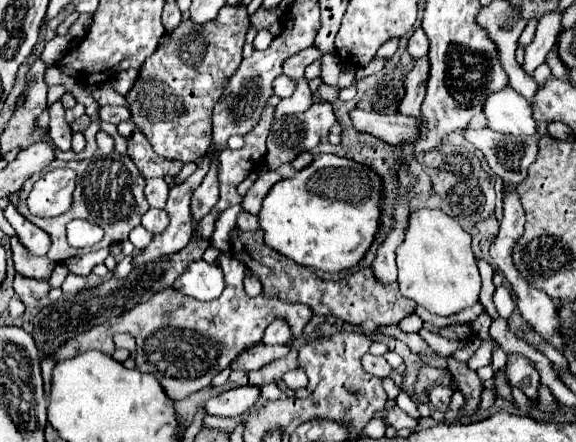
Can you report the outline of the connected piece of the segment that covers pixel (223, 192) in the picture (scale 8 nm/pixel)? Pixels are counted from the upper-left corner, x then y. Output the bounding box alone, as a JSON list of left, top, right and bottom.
[200,96,280,240]

